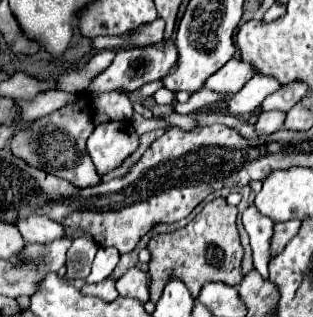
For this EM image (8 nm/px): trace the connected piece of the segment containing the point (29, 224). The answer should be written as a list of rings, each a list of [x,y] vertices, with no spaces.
[[[28,217],[24,221],[18,221],[16,227],[26,243],[42,243],[44,245],[48,241],[66,237],[66,229],[48,217]]]

